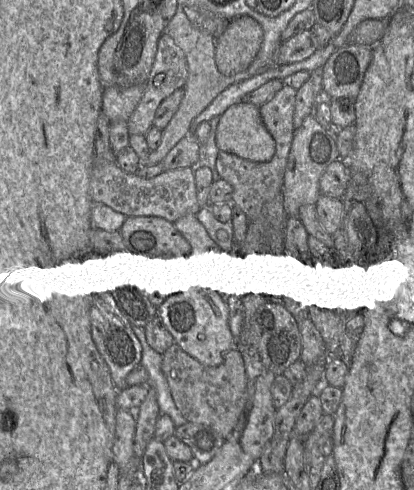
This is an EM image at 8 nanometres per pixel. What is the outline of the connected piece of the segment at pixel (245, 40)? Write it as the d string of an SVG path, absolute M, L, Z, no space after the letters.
M250 16L230 22L216 43L215 62L226 76L244 71L254 60L263 40L261 25Z

